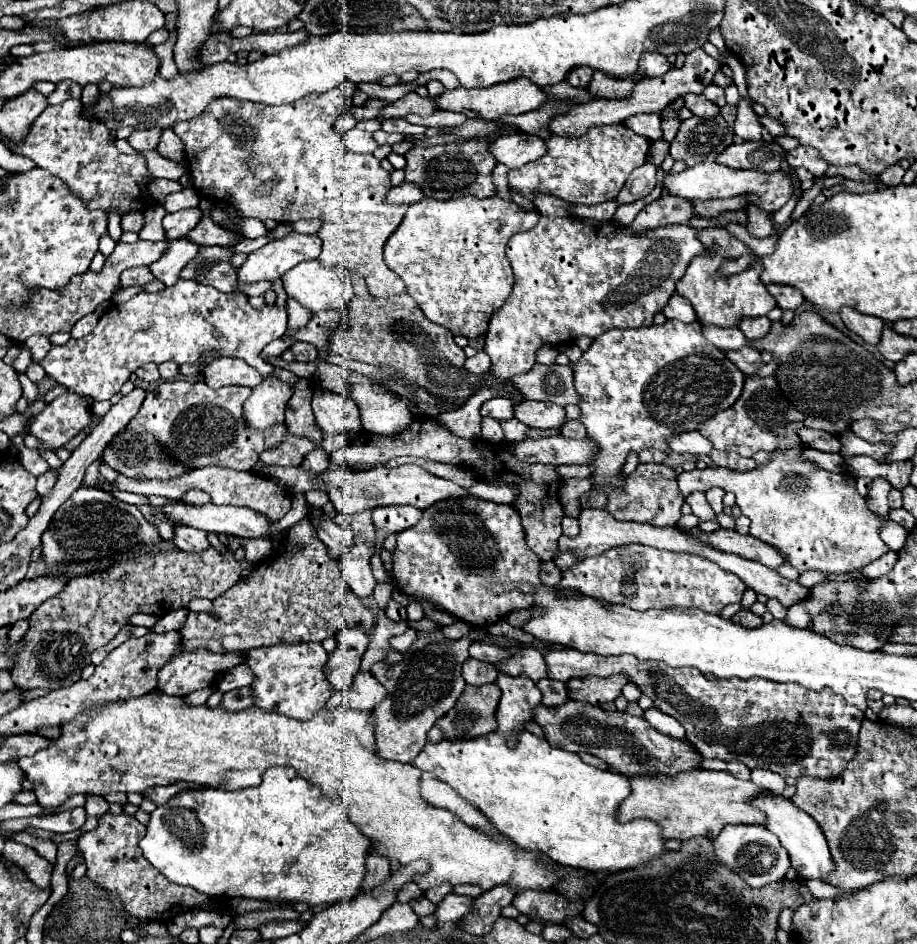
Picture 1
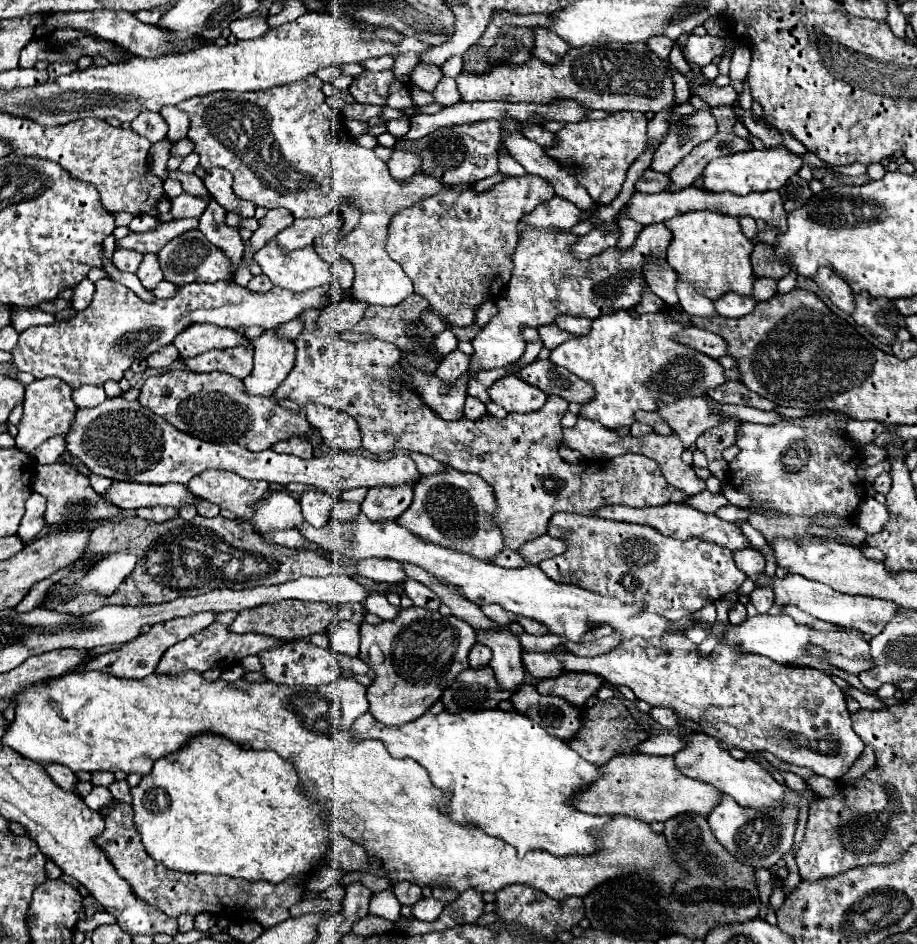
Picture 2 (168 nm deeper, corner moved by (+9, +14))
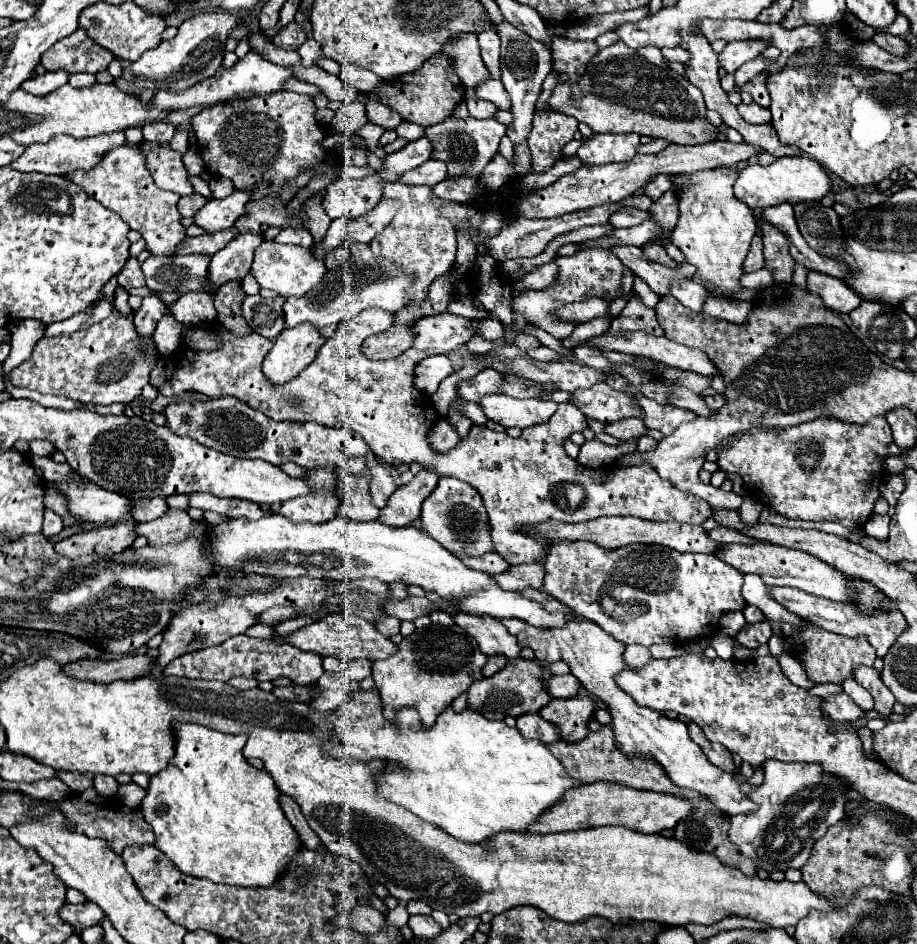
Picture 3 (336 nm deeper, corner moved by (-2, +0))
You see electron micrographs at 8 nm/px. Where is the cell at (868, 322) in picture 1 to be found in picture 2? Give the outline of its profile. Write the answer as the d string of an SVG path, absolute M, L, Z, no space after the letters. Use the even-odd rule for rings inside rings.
M828 268L818 270L818 274L812 280L830 298L830 302L834 306L844 310L846 314L852 314L852 310L854 310L854 296L852 296L852 290L850 290L848 282L844 282L840 276L832 274L832 270L828 270Z

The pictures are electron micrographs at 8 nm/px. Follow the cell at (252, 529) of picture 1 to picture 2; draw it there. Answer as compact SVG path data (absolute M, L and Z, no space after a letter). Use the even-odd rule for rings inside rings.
M112 482L102 494L120 510L134 510L140 506L172 506L180 508L186 502L196 504L196 496L188 492L184 484L138 484L138 482Z

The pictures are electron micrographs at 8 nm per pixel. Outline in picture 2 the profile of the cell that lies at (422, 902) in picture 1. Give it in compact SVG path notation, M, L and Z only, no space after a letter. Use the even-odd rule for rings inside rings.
M400 882L392 890L394 890L398 902L406 904L406 906L412 906L412 904L416 904L422 898L422 888L412 884L412 882Z

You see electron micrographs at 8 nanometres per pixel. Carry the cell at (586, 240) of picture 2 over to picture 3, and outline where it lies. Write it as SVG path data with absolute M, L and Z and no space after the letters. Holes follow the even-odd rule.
M585 248L573 256L557 258L557 266L559 266L559 274L549 288L537 290L537 292L531 290L531 292L525 292L523 296L515 296L511 306L513 306L513 310L519 310L521 314L525 314L527 320L531 320L531 324L535 324L537 328L543 328L557 340L565 340L575 330L575 324L565 322L565 320L551 320L551 312L555 308L559 308L559 304L563 304L563 302L585 300L587 296L603 296L605 300L617 298L621 294L623 264L611 250Z

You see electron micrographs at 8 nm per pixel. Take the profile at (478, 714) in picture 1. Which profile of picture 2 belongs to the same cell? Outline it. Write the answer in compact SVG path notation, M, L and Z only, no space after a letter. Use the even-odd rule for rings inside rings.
M490 666L468 668L456 676L450 688L444 690L442 702L448 712L492 710L498 702L508 700L514 690L500 690Z

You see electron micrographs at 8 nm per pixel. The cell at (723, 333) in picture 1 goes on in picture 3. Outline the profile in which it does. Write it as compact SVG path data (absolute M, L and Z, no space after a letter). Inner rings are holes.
M679 282L671 284L671 296L675 296L685 308L703 314L703 304L707 298L707 290L697 282Z

